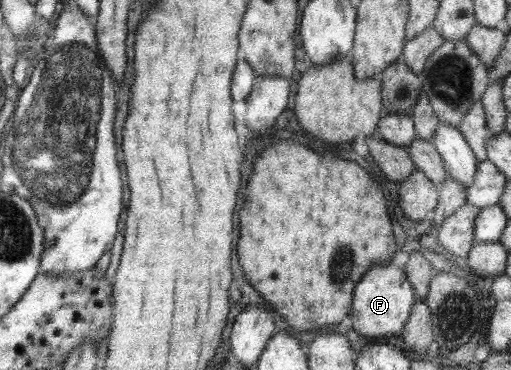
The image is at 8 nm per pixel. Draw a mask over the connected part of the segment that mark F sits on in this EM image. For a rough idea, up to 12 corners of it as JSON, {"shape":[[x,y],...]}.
{"shape":[[392,261],[375,264],[353,293],[353,331],[368,341],[400,335],[411,282]]}

